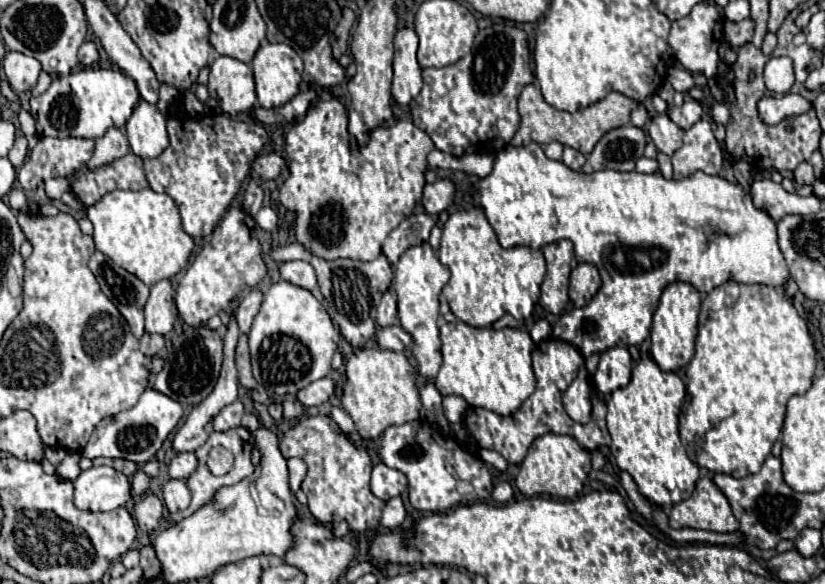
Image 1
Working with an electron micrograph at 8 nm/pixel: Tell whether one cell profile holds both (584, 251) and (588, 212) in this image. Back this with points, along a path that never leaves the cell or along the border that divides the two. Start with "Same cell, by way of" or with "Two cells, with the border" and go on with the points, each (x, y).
Same cell, by way of (586, 240), (581, 226)

